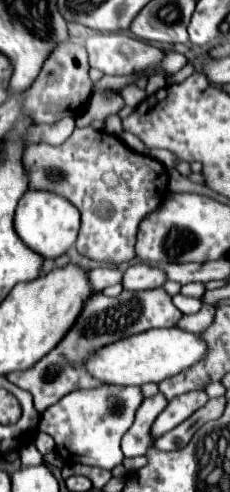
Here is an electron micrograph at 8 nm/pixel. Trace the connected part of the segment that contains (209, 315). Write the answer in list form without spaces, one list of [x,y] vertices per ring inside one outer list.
[[[204,304],[204,306],[200,308],[200,312],[190,314],[190,316],[182,316],[180,322],[178,322],[178,328],[186,330],[186,332],[196,332],[196,334],[200,334],[200,332],[204,332],[212,322],[214,322],[214,306]]]

